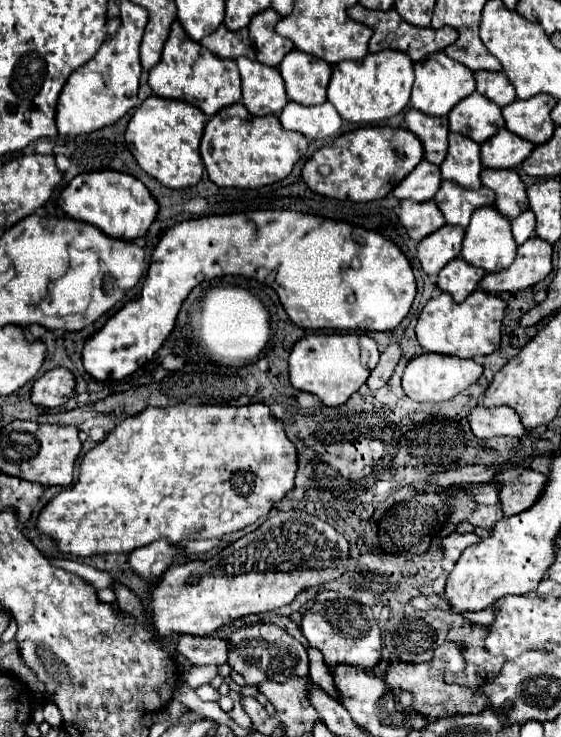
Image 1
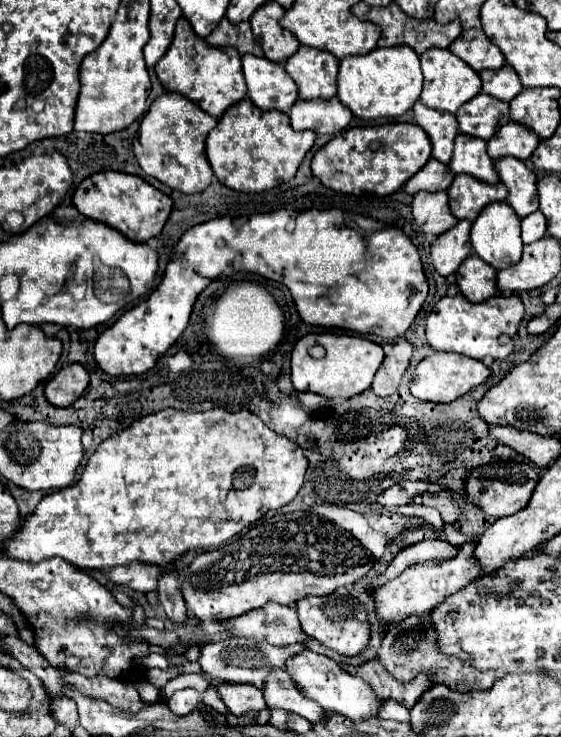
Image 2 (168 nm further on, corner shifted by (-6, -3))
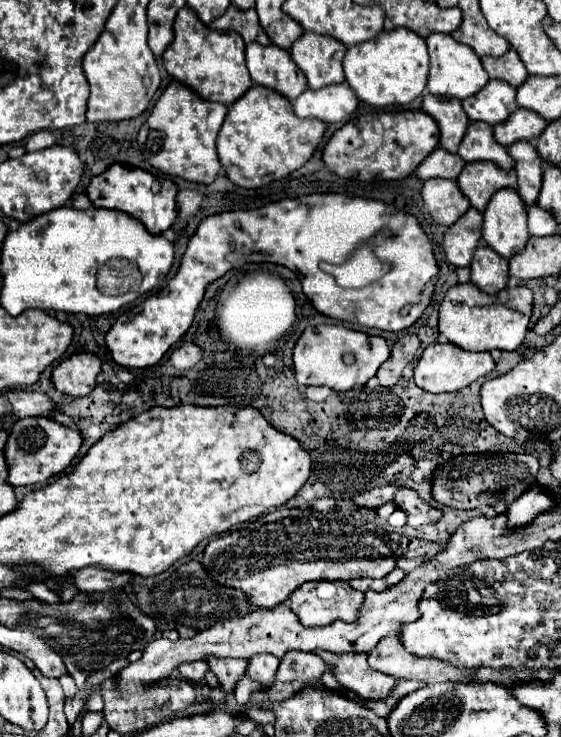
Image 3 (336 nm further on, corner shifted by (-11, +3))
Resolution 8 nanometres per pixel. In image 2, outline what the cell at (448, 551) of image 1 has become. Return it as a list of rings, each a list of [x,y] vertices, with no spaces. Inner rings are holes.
[[[423,540],[415,546],[409,546],[405,550],[401,550],[395,560],[389,564],[389,568],[385,570],[383,576],[379,576],[371,586],[383,586],[387,580],[397,578],[405,568],[413,566],[413,564],[421,564],[421,562],[447,562],[451,558],[455,558],[459,554],[459,546],[449,544],[447,540]]]

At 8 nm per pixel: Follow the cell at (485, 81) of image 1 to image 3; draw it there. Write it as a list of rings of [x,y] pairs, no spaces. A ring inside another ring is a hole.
[[[508,50],[506,54],[502,54],[498,58],[494,58],[494,56],[484,56],[484,58],[486,60],[482,60],[482,64],[490,78],[504,80],[512,86],[520,86],[528,78],[528,70],[524,68],[516,50]]]

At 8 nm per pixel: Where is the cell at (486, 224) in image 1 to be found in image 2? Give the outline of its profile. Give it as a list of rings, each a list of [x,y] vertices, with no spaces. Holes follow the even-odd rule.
[[[507,202],[489,204],[487,208],[483,208],[483,212],[477,216],[477,220],[473,222],[473,228],[471,228],[471,244],[473,244],[473,250],[477,252],[477,256],[481,260],[485,260],[489,266],[493,266],[495,270],[505,270],[505,268],[517,264],[521,260],[521,252],[523,252],[519,222],[521,220],[515,216],[515,212],[511,212],[511,206]]]

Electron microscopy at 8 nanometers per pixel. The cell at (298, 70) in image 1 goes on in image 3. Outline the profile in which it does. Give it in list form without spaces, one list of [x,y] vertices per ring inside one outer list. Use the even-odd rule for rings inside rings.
[[[304,32],[302,38],[298,38],[290,48],[292,60],[306,74],[308,88],[312,90],[344,82],[344,54],[346,46],[342,42],[314,32]]]

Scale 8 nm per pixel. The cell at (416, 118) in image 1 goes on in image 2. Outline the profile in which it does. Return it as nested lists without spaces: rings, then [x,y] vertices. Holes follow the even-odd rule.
[[[421,102],[415,104],[415,124],[421,126],[433,146],[433,158],[437,158],[443,164],[449,164],[453,154],[453,140],[459,134],[457,120],[451,112],[439,112],[423,106]]]

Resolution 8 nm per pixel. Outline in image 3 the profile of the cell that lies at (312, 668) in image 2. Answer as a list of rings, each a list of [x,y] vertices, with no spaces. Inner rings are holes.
[[[290,650],[280,660],[280,666],[276,670],[276,680],[278,682],[310,682],[310,680],[322,678],[324,670],[330,670],[330,666],[314,652]]]

